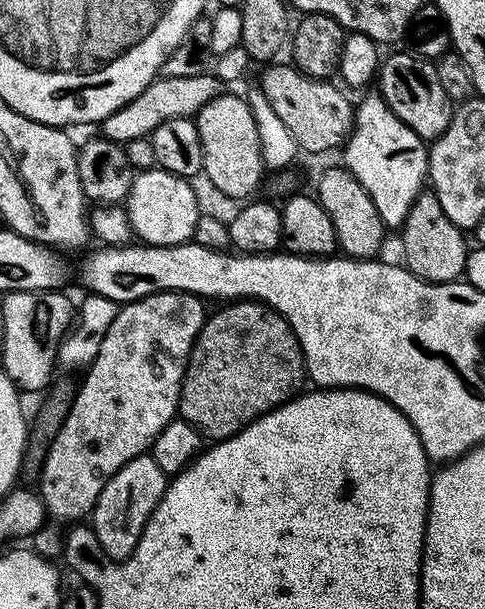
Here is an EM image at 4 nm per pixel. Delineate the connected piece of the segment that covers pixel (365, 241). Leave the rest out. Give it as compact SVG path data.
M343 166L329 169L316 180L316 187L316 197L320 205L324 205L328 217L332 217L341 254L352 259L377 256L377 251L382 247L382 238L388 234L388 228L383 223L380 213L376 213L376 205L372 205L372 197L368 197L364 185L360 185L360 181L356 181L352 172Z

